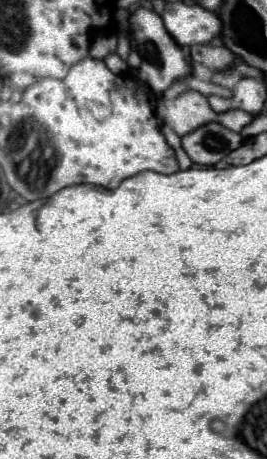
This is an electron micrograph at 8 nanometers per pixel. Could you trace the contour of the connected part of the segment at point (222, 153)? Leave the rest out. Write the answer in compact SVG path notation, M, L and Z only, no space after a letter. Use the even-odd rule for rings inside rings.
M209 122L191 134L181 138L185 152L195 164L215 166L221 162L231 150L237 150L243 144L243 136L227 130L219 122Z

